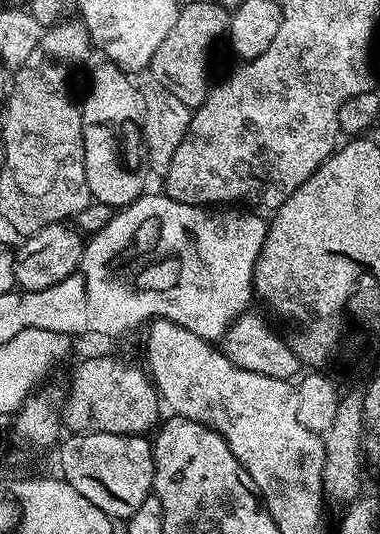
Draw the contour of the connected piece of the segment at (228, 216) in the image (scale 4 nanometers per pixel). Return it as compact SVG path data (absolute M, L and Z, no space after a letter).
M145 192L129 205L121 207L114 213L113 219L98 234L92 235L84 243L77 270L71 272L71 276L59 280L59 284L55 284L47 292L47 298L49 298L49 319L47 319L47 325L49 330L51 332L59 332L60 334L68 332L73 336L76 336L76 334L102 334L105 338L117 338L120 334L125 334L128 330L135 329L140 322L145 324L155 318L166 318L183 328L187 328L187 332L195 332L195 336L200 338L206 340L220 340L224 338L229 330L229 325L232 322L236 322L242 314L250 309L249 301L254 301L253 273L256 268L256 258L263 248L265 237L269 231L266 219L264 217L261 219L260 216L262 217L262 215L260 213L245 212L249 214L236 214L233 210L236 209L206 208L204 206L183 204L179 200L170 198L164 192L158 192L158 194Z

